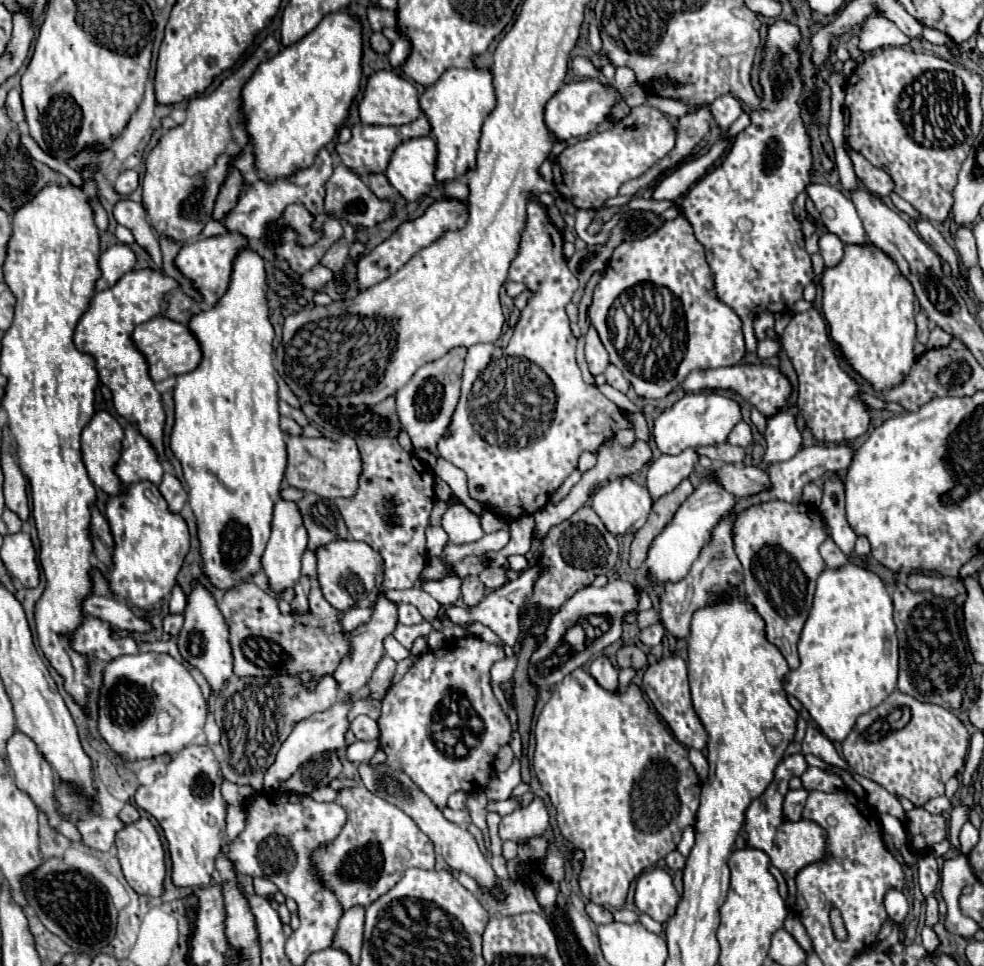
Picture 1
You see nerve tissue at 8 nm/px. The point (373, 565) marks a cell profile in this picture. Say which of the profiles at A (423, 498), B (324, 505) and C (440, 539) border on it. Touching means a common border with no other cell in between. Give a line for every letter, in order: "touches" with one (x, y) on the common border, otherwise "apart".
A: touches (377, 552)
B: touches (331, 541)
C: apart

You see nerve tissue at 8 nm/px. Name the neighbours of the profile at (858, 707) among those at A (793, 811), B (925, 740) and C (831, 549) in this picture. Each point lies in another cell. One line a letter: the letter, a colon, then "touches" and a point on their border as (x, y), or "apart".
A: apart
B: touches (866, 712)
C: touches (838, 566)

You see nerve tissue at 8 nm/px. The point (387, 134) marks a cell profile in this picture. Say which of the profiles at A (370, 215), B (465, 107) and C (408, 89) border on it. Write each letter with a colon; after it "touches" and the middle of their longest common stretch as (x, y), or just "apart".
A: touches (351, 170)
B: touches (428, 121)
C: touches (391, 125)

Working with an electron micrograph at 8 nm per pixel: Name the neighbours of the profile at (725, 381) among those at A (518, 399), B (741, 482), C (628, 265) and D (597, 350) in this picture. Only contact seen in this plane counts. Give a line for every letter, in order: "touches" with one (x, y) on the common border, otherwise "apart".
A: apart
B: apart
C: touches (710, 368)
D: apart

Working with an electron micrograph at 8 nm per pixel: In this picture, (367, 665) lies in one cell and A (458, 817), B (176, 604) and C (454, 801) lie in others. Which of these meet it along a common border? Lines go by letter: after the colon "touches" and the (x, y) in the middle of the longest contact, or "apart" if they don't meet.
A: apart
B: apart
C: apart

